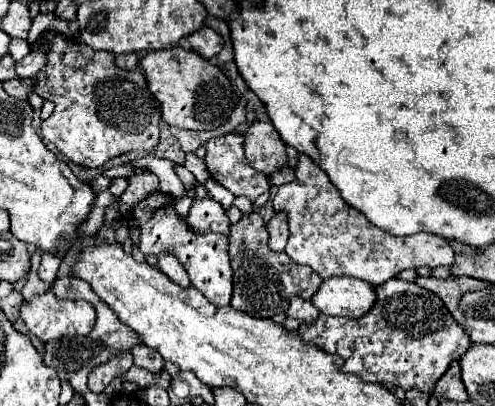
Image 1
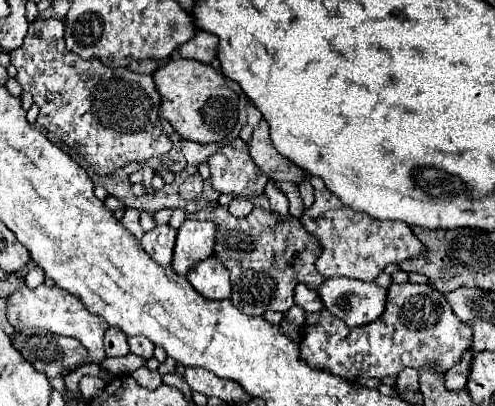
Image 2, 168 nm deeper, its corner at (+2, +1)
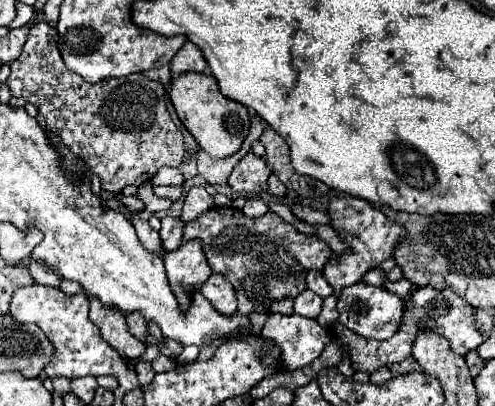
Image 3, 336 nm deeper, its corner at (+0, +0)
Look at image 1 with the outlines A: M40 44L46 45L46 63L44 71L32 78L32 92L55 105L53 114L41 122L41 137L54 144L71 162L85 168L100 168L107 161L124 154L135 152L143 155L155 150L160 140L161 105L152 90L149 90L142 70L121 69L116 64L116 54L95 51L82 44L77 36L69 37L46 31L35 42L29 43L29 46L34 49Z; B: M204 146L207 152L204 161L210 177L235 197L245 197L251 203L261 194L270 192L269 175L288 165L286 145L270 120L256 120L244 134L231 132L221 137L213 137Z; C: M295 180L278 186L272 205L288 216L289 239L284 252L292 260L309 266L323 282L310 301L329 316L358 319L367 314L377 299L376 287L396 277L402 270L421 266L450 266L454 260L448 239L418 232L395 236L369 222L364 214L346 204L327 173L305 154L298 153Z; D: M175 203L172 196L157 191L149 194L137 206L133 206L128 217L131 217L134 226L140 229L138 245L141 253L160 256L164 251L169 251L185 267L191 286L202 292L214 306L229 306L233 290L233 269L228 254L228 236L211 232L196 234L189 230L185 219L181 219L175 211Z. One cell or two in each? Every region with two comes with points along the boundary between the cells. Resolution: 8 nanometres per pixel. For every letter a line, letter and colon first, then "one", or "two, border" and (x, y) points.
A: one
B: two, border (244, 134), (243, 152), (246, 159), (267, 177)
C: two, border (323, 279), (334, 275), (351, 275), (363, 279), (375, 287)
D: one

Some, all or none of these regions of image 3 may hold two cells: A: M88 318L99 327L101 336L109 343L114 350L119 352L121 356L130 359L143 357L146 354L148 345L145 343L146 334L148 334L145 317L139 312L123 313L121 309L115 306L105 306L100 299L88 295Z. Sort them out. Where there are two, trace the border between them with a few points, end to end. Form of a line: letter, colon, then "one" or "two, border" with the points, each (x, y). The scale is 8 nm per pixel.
A: two, border (124, 313), (126, 328), (144, 342)

